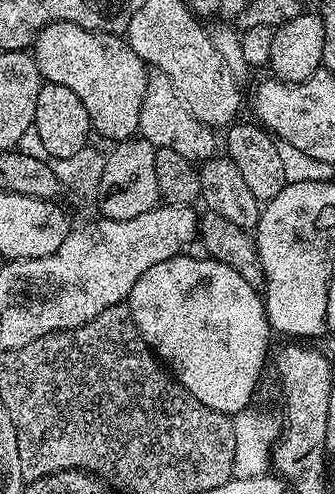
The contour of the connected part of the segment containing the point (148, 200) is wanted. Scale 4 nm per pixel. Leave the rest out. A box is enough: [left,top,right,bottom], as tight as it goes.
[95,137,162,221]

